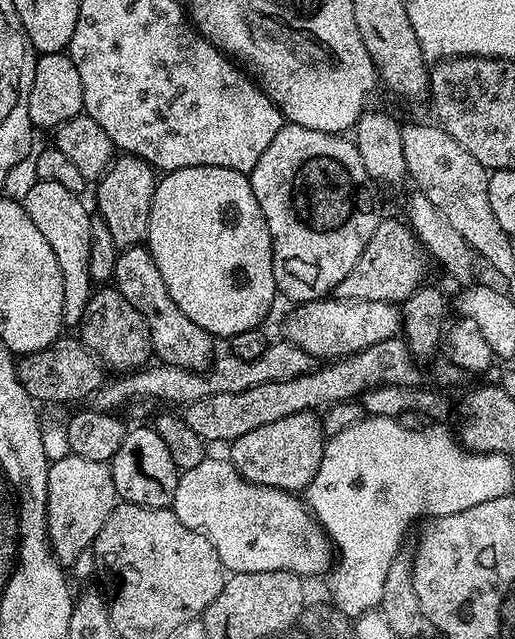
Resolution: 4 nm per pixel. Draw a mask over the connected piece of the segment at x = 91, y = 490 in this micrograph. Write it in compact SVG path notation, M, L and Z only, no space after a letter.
M66 455L47 469L47 538L54 559L71 566L81 550L94 545L101 526L115 509L117 495L110 463Z

